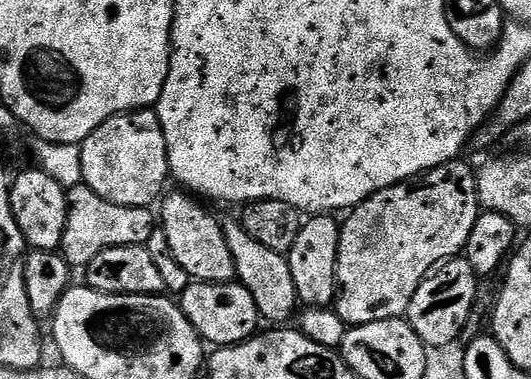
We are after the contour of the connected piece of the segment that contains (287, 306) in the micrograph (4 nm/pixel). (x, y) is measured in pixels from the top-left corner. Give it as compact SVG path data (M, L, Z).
M225 219L223 225L226 246L230 246L230 254L234 258L236 280L242 286L246 286L246 290L250 290L250 298L254 298L254 306L258 306L261 321L269 320L272 323L269 325L272 326L280 326L291 321L288 319L292 315L292 319L297 315L298 301L287 255L262 246L262 242L254 242L254 238L250 238L250 234L246 234L239 219Z

